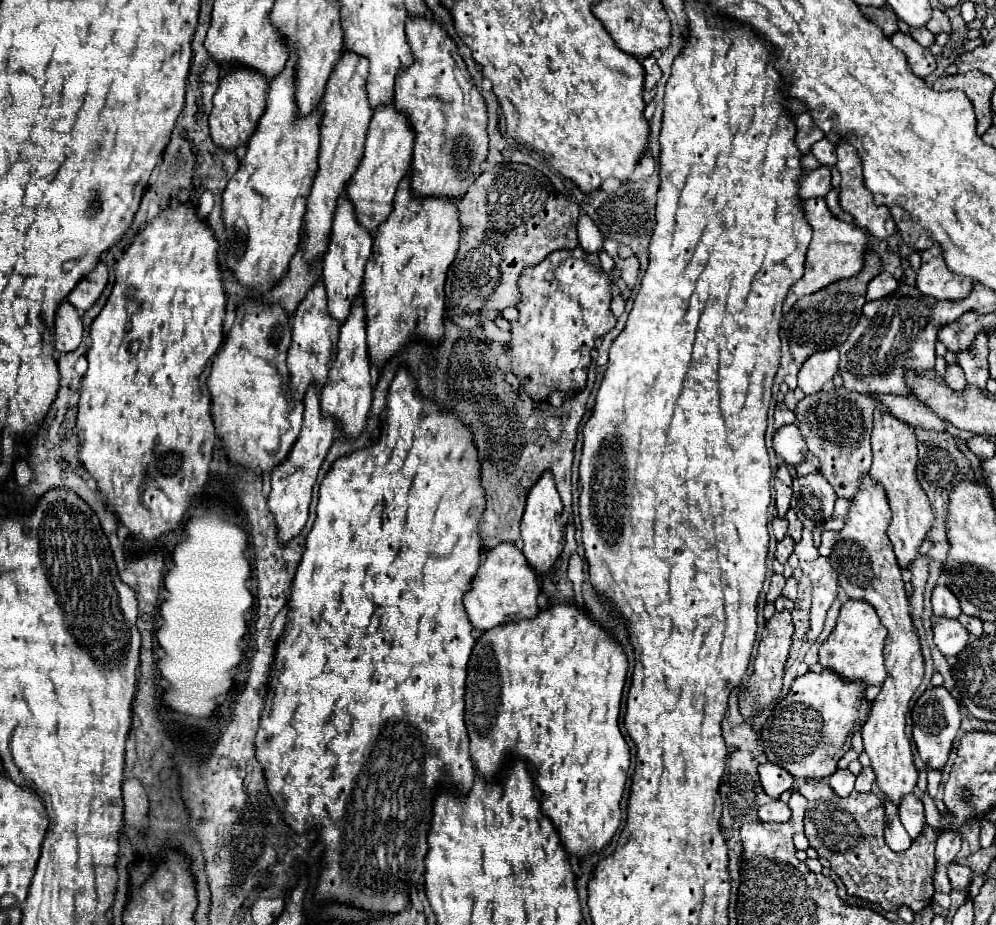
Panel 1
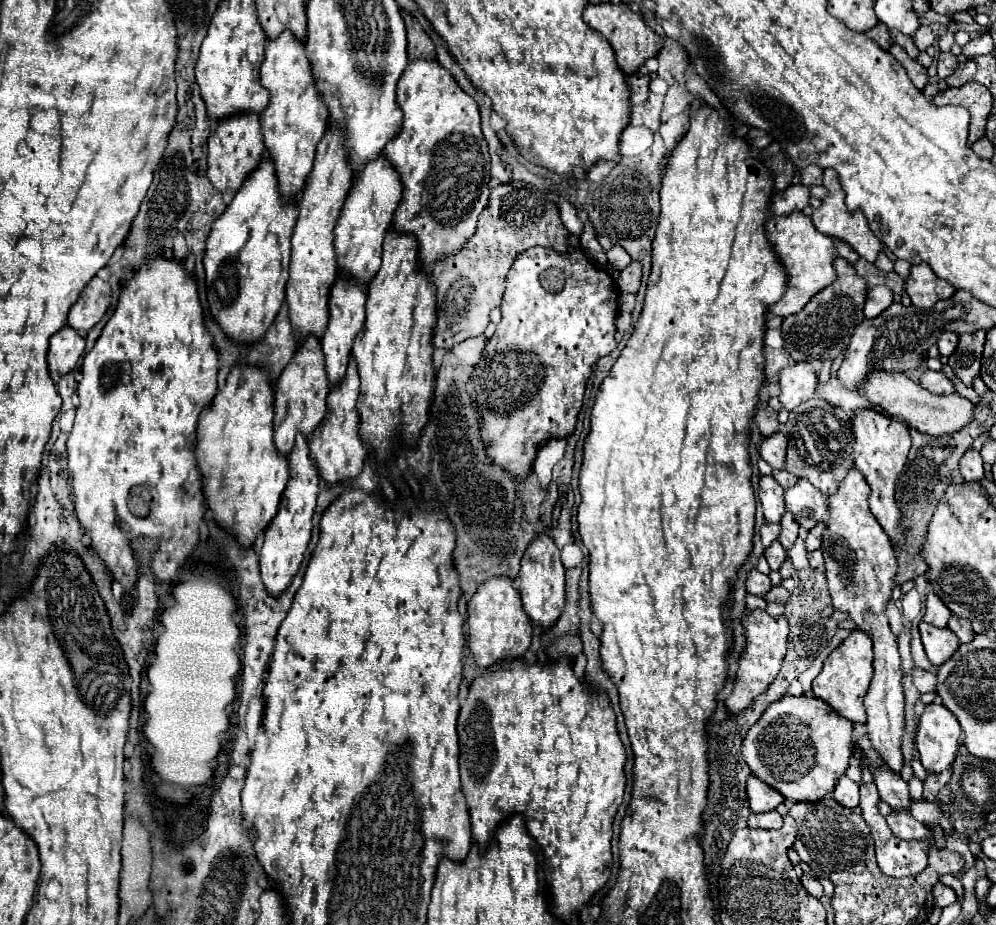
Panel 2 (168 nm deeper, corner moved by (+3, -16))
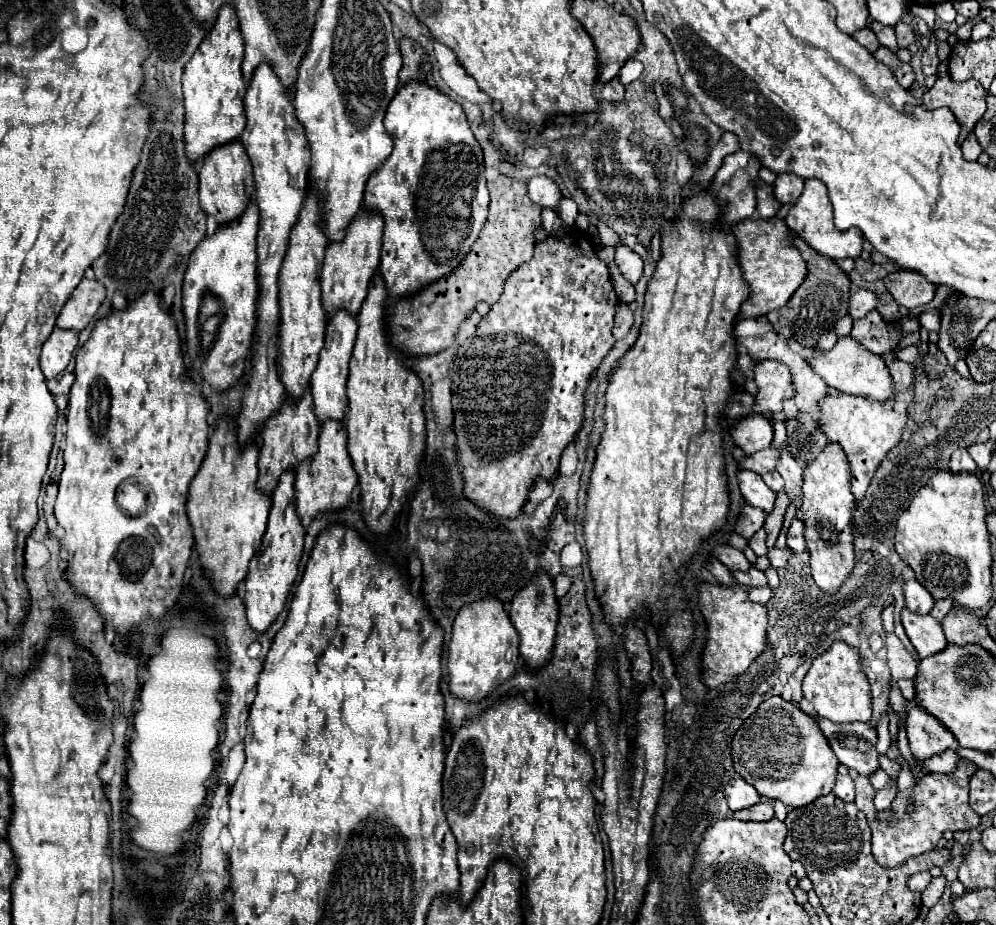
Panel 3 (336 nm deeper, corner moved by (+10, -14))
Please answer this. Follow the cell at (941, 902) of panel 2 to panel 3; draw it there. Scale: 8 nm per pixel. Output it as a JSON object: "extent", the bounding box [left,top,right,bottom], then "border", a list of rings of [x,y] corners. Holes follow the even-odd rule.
{"extent":[908,872,932,892],"border":[[[918,872],[918,874],[910,876],[910,880],[908,880],[908,888],[914,890],[914,892],[924,892],[924,890],[928,888],[930,882],[932,882],[930,872]]]}

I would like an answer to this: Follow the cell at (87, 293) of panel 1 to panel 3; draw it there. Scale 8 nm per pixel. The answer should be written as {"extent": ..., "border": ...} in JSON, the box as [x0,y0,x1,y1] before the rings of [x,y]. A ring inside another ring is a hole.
{"extent":[56,278,106,332],"border":[[[84,278],[74,288],[68,302],[64,304],[56,326],[76,330],[76,332],[84,330],[90,324],[90,320],[94,318],[94,314],[98,312],[100,304],[104,302],[104,296],[106,296],[106,290],[104,290],[102,282]]]}

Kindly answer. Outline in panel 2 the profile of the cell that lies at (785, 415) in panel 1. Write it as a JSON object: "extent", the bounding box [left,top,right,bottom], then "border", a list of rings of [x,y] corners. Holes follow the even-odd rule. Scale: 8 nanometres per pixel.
{"extent":[753,408,781,436],"border":[[[757,408],[753,414],[753,422],[759,426],[763,436],[771,436],[781,430],[777,422],[777,412],[773,408]]]}

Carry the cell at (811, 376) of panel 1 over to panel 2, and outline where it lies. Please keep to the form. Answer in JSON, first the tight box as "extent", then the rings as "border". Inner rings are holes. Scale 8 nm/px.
{"extent":[779,362,817,410],"border":[[[797,362],[795,366],[785,366],[779,372],[779,402],[785,410],[793,410],[801,402],[813,398],[817,384],[817,374],[805,362]]]}

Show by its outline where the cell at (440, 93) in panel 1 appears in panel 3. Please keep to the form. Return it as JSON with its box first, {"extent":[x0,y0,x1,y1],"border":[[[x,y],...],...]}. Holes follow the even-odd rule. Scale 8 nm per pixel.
{"extent":[364,82,488,298],"border":[[[408,82],[408,86],[400,86],[396,98],[388,104],[384,126],[394,138],[394,150],[388,156],[388,162],[384,162],[384,166],[380,166],[380,170],[368,180],[364,206],[384,214],[380,274],[386,282],[388,296],[398,298],[416,294],[426,284],[452,272],[464,260],[484,226],[488,214],[488,190],[482,148],[476,138],[472,138],[462,106],[444,92],[426,82]]]}

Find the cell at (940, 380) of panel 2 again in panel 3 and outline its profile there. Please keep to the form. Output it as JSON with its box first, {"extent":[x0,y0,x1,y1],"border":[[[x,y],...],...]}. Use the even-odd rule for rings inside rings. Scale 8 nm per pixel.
{"extent":[820,360,916,502],"border":[[[902,360],[888,362],[888,370],[896,384],[896,398],[878,402],[872,398],[860,398],[850,396],[844,392],[832,390],[828,398],[820,402],[822,416],[820,426],[830,442],[836,442],[846,452],[846,458],[852,466],[852,494],[860,502],[864,498],[876,470],[880,468],[880,462],[886,458],[886,454],[900,442],[904,432],[904,420],[906,420],[906,408],[914,400],[914,384],[916,384],[916,370],[912,364],[906,364]]]}

